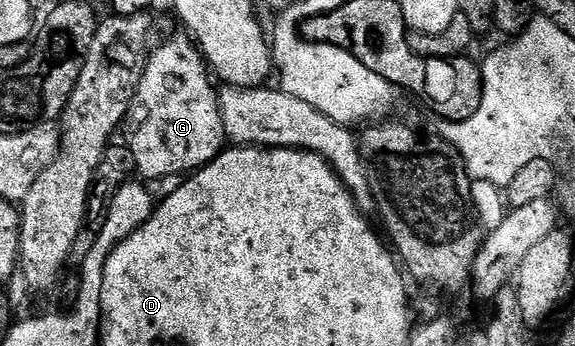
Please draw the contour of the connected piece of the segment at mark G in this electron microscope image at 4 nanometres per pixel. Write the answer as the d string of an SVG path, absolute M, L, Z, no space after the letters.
M181 34L174 35L163 43L161 40L151 50L150 59L140 77L140 85L126 114L124 143L130 148L137 174L146 181L162 179L165 175L185 176L193 173L221 155L227 142L224 121L220 117L218 91L210 84L212 72L193 38L189 34Z

